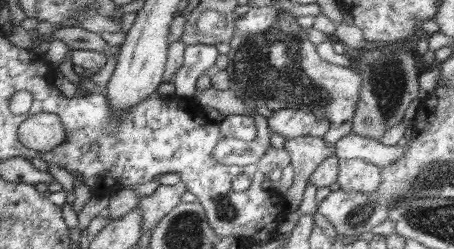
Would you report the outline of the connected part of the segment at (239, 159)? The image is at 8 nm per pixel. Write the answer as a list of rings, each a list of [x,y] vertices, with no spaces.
[[[252,109],[251,116],[255,120],[257,137],[250,142],[225,137],[220,139],[213,150],[213,157],[220,164],[247,167],[263,158],[271,147],[269,139],[271,130],[268,127],[268,118],[263,117],[254,109]]]

